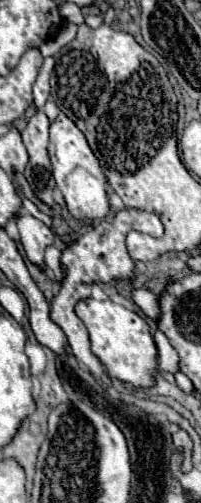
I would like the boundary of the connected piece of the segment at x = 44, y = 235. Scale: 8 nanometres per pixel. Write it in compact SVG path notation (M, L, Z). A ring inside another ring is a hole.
M19 215L17 219L17 227L19 227L19 233L21 233L21 245L25 249L25 255L27 259L37 265L39 269L47 269L45 265L45 259L43 259L43 253L49 245L53 245L55 241L55 233L43 225L39 219L31 217L31 215Z

